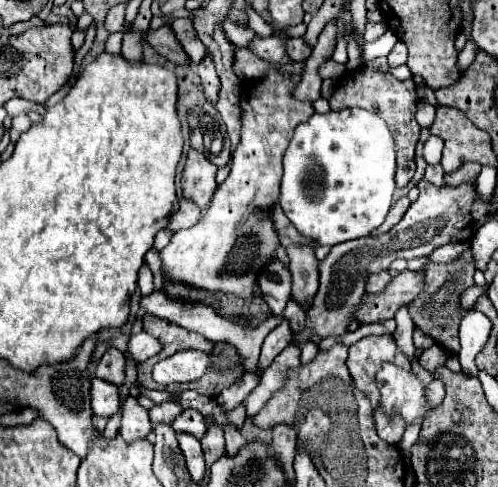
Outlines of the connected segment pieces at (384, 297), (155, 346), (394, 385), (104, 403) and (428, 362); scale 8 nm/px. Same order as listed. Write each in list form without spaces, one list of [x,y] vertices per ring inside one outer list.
[[[404,270],[398,276],[394,276],[382,292],[366,294],[366,300],[362,300],[362,308],[358,308],[358,316],[354,316],[354,320],[370,324],[394,318],[396,310],[402,304],[414,300],[422,288],[424,288],[424,276]]]
[[[146,332],[132,334],[132,338],[128,342],[128,352],[132,354],[132,358],[136,362],[144,362],[150,356],[154,356],[154,354],[160,352],[160,342],[156,338],[152,338],[150,334],[146,334]]]
[[[390,362],[382,364],[382,370],[378,372],[378,390],[386,412],[392,414],[398,410],[406,424],[414,422],[418,416],[424,418],[430,412],[424,402],[424,384],[412,370],[398,368]]]
[[[92,378],[90,394],[92,394],[92,410],[94,410],[94,414],[110,418],[110,416],[114,416],[118,412],[118,406],[120,406],[118,386],[114,386],[114,384],[106,382],[106,380]]]
[[[434,344],[432,348],[424,350],[422,356],[418,358],[418,362],[428,370],[428,372],[434,372],[438,366],[442,366],[446,362],[446,358],[450,356],[450,352],[446,352],[446,348],[442,348],[440,344]]]

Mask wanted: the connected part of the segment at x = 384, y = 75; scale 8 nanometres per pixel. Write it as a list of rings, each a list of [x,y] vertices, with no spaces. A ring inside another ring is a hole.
[[[356,70],[348,74],[336,88],[334,96],[330,98],[330,108],[332,110],[344,110],[344,108],[364,108],[374,114],[378,114],[390,128],[392,138],[396,142],[396,188],[404,188],[416,170],[414,164],[414,148],[420,138],[420,124],[414,120],[416,106],[418,106],[418,96],[416,96],[416,84],[414,80],[396,80],[388,72],[378,72],[378,70]]]

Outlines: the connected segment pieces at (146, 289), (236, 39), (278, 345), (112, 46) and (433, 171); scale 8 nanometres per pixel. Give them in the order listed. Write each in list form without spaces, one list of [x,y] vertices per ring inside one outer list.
[[[146,261],[143,262],[138,273],[138,288],[142,292],[142,296],[154,292],[153,274]]]
[[[230,19],[224,20],[222,27],[224,28],[224,32],[226,32],[227,38],[234,42],[238,48],[248,48],[250,42],[252,42],[254,36],[256,36],[256,32],[254,32],[252,28],[238,26],[238,24],[234,24]]]
[[[284,319],[263,342],[258,363],[260,370],[264,371],[272,364],[275,357],[292,342],[292,337],[289,320]]]
[[[117,32],[111,34],[105,44],[105,51],[110,54],[114,54],[114,56],[118,56],[122,47],[122,38],[125,33]]]
[[[436,164],[436,166],[428,166],[426,168],[426,174],[424,174],[424,178],[428,180],[428,182],[432,182],[432,184],[436,184],[436,186],[444,186],[444,170],[442,170],[442,166],[440,164]]]

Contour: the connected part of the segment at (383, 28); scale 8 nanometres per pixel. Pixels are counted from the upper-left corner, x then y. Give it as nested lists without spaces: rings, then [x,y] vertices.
[[[378,22],[378,23],[366,23],[365,33],[363,35],[363,39],[366,42],[374,42],[377,40],[382,34],[384,34],[388,29],[388,25],[386,22]]]

